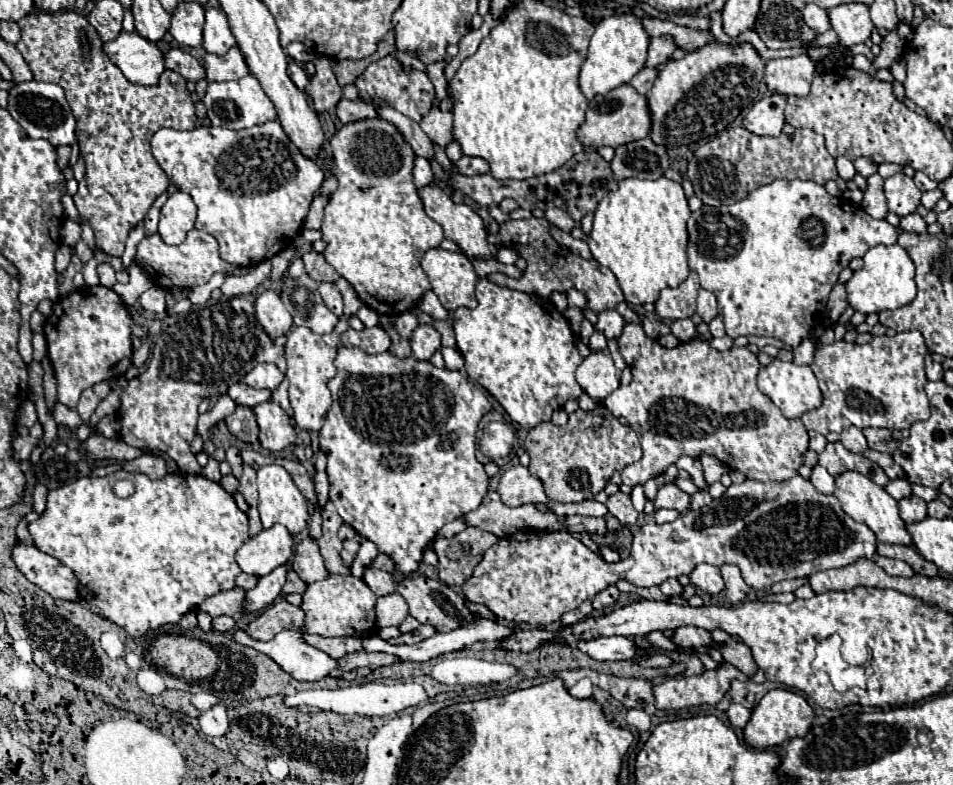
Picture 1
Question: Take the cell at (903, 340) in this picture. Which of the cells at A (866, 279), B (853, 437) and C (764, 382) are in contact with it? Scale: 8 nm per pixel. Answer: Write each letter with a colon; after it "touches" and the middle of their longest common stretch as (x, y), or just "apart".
A: apart
B: touches (849, 425)
C: touches (820, 390)

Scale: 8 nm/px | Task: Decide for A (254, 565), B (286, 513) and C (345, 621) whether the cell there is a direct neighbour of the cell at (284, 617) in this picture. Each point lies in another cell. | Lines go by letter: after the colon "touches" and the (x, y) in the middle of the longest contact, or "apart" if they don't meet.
A: apart
B: apart
C: touches (303, 616)

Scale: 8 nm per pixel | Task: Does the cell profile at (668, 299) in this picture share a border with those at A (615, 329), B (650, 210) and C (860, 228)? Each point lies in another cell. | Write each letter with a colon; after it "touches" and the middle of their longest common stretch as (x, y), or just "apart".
A: apart
B: touches (672, 287)
C: touches (698, 277)

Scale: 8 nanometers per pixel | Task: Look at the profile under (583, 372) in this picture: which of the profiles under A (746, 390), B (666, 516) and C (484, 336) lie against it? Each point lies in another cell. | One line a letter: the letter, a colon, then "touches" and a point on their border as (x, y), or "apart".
A: touches (610, 393)
B: apart
C: touches (575, 376)

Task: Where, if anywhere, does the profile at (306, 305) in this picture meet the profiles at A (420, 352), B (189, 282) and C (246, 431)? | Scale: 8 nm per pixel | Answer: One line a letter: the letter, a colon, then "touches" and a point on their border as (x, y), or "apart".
A: apart
B: apart
C: apart

